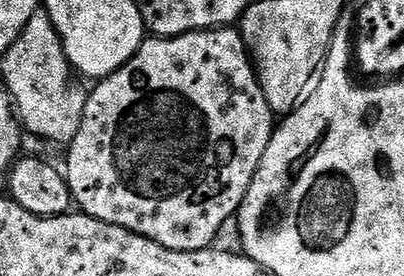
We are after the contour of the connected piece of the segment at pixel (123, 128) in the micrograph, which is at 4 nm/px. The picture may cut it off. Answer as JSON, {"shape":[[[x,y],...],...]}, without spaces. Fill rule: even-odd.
{"shape":[[[238,28],[194,29],[191,33],[176,37],[148,36],[143,46],[113,75],[102,78],[95,90],[88,92],[84,117],[80,130],[66,146],[67,169],[65,176],[67,186],[71,189],[72,202],[78,212],[87,217],[101,219],[110,225],[125,227],[145,239],[153,239],[153,243],[161,243],[161,247],[169,247],[173,251],[201,251],[212,248],[216,244],[215,236],[227,225],[227,220],[238,214],[241,203],[253,183],[253,175],[257,175],[257,167],[261,167],[261,159],[265,155],[265,147],[269,147],[269,139],[275,133],[276,114],[271,112],[269,103],[259,86],[259,78],[255,72],[252,58],[249,56],[247,44],[243,42],[243,34]]]}

